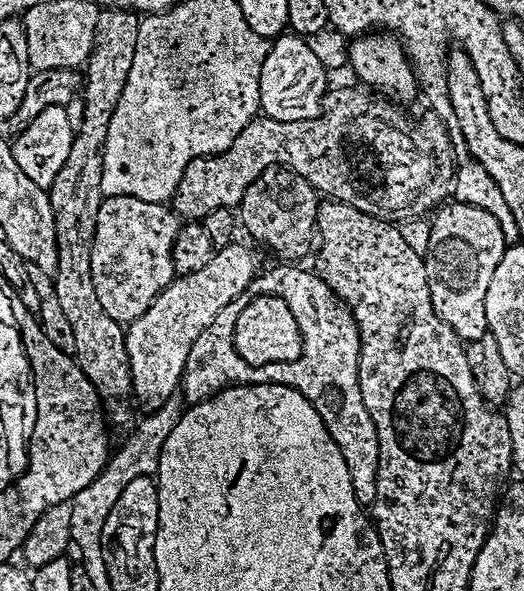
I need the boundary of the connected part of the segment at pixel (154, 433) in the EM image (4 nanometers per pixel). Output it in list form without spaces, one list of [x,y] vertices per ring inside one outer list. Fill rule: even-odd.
[[[178,395],[170,396],[165,402],[165,406],[161,406],[156,412],[146,413],[135,427],[122,437],[120,444],[123,445],[120,446],[119,453],[116,456],[114,453],[101,470],[101,474],[97,474],[97,478],[93,478],[93,482],[89,482],[89,486],[85,486],[85,490],[81,490],[75,495],[73,507],[76,529],[98,530],[103,528],[105,518],[109,518],[109,510],[113,510],[117,498],[121,498],[121,490],[125,490],[125,486],[129,486],[129,482],[133,482],[133,478],[154,477],[158,473],[161,450],[165,446],[169,434],[173,434],[173,426],[177,426],[181,415],[179,404],[181,405],[181,400]]]

